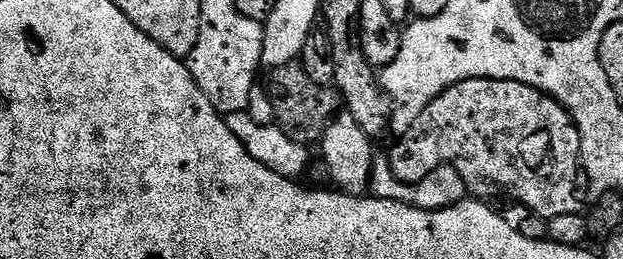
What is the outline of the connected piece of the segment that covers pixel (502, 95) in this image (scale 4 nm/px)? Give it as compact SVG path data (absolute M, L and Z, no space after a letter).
M470 78L464 82L453 84L425 107L421 116L417 116L417 120L413 120L413 128L406 130L396 142L399 143L392 148L391 158L389 157L389 174L394 181L396 178L399 182L414 184L425 180L425 176L429 176L429 172L433 172L433 168L441 168L450 164L457 168L457 172L461 172L461 176L467 185L468 195L474 196L476 199L495 200L491 198L511 197L512 203L525 206L532 210L534 214L539 214L545 219L580 213L579 198L575 195L575 189L579 186L579 178L581 182L581 136L579 135L579 128L572 120L571 113L558 100L550 98L547 94L542 94L541 91L529 84L521 84L513 80L497 80L496 78Z

